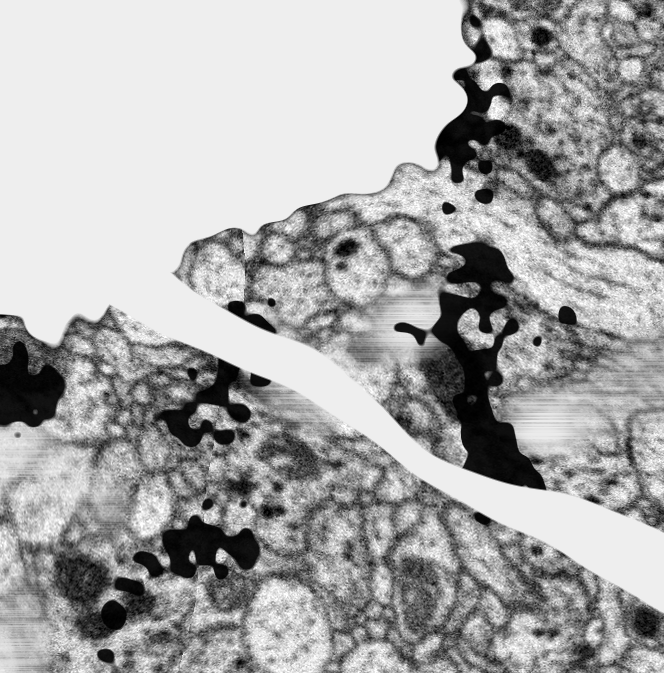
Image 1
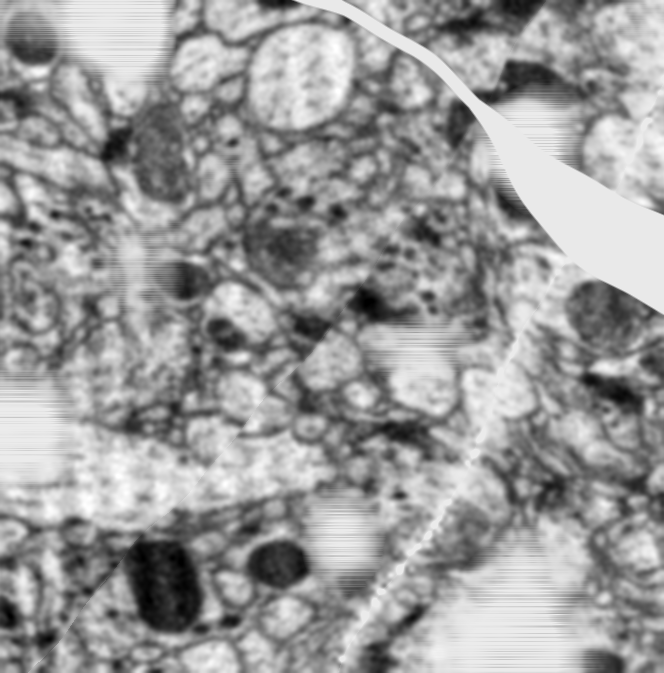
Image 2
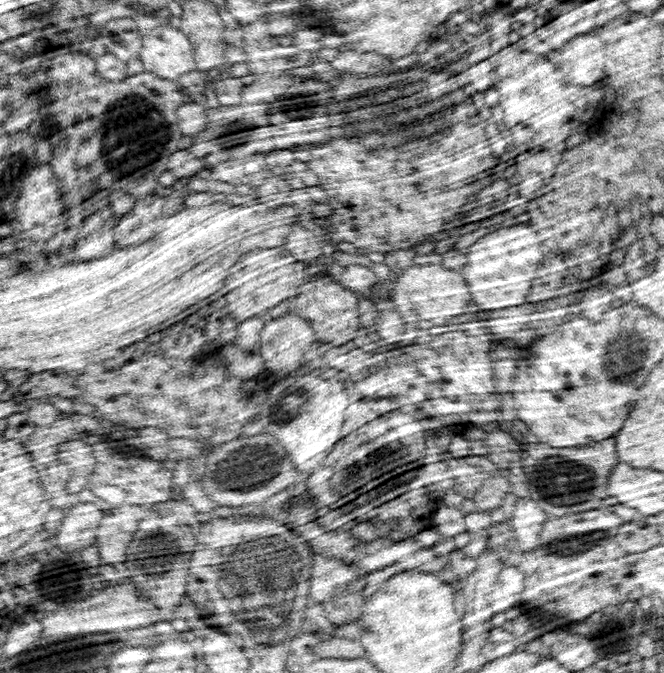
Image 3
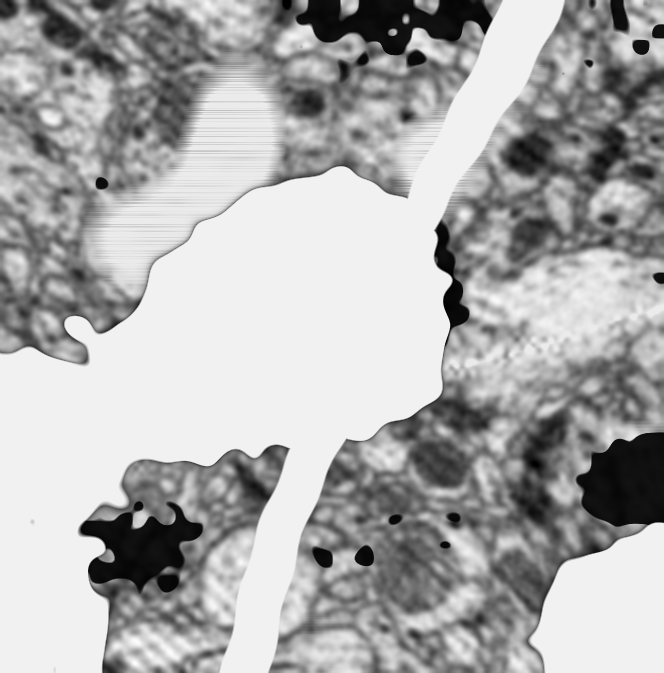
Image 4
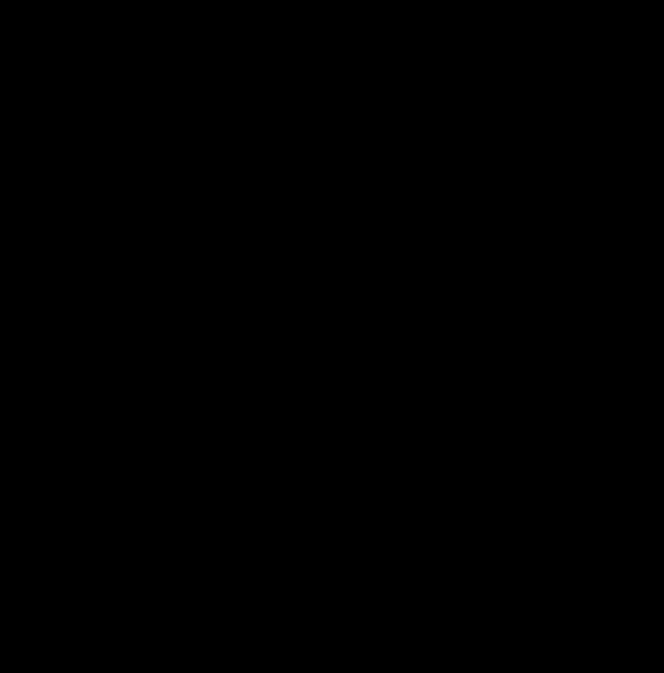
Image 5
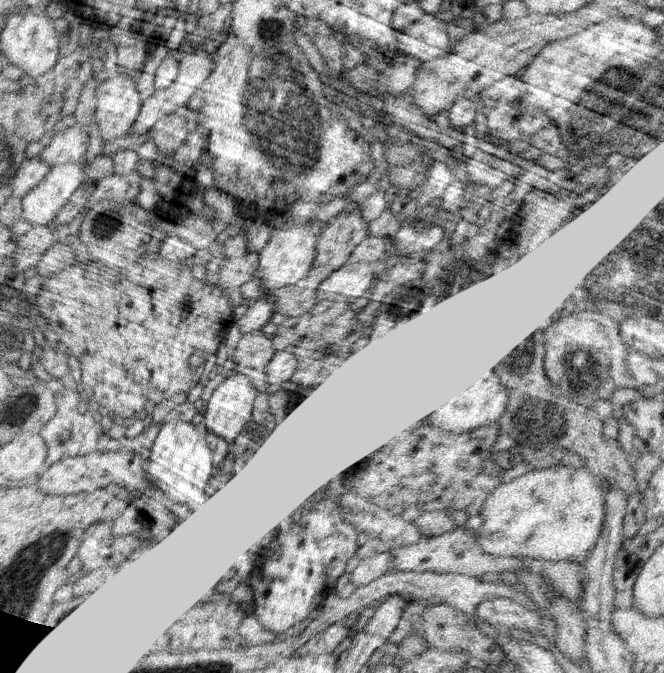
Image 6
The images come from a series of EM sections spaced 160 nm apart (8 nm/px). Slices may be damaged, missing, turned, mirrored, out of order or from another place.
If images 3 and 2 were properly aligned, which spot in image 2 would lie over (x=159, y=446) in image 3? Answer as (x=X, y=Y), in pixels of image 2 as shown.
(x=112, y=311)

